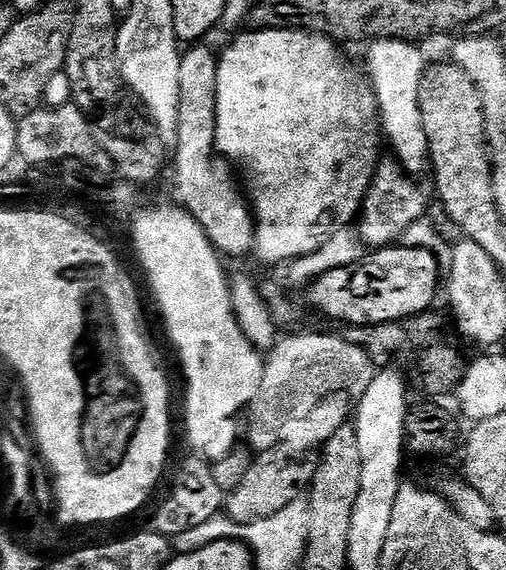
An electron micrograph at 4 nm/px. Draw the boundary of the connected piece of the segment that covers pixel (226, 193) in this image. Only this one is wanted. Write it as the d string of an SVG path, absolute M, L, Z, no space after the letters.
M193 45L181 56L181 120L178 122L178 133L175 140L177 147L177 179L181 182L181 191L185 194L184 206L192 211L201 223L201 228L222 256L245 255L255 247L255 216L247 206L246 196L242 188L229 187L229 171L226 160L215 156L217 146L217 64L216 54L212 55L205 45Z

